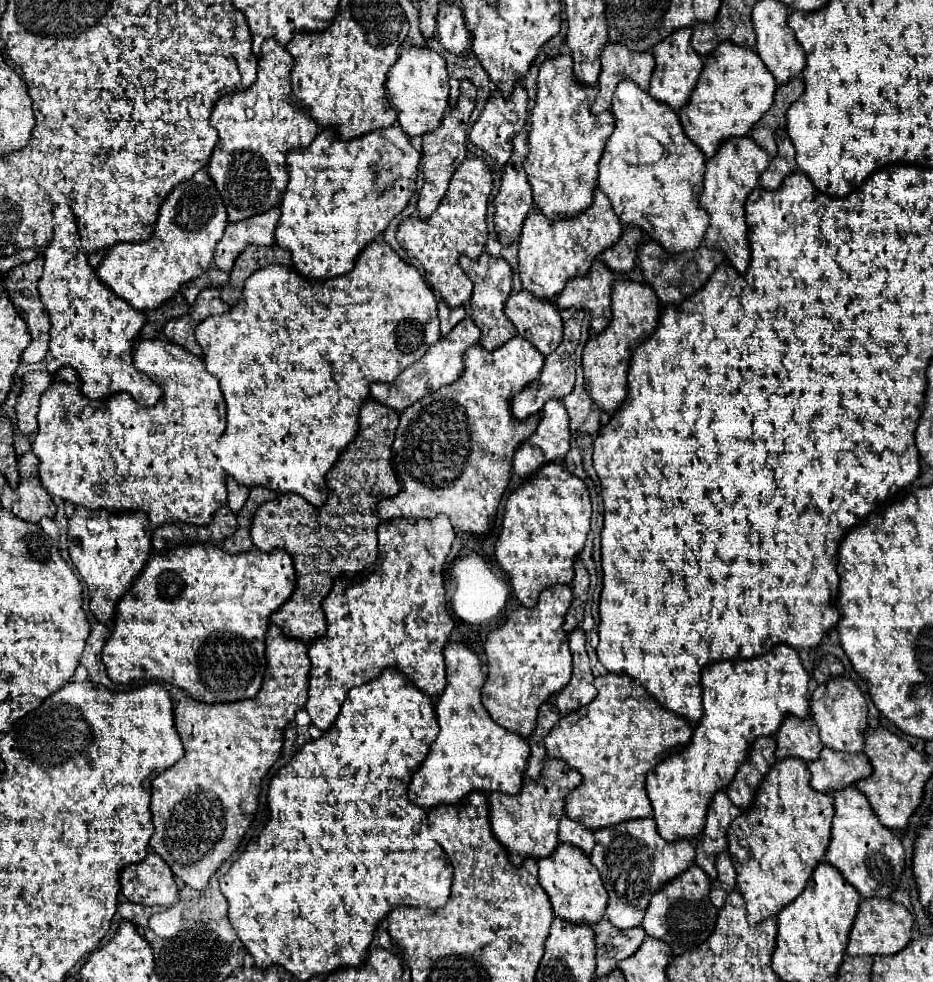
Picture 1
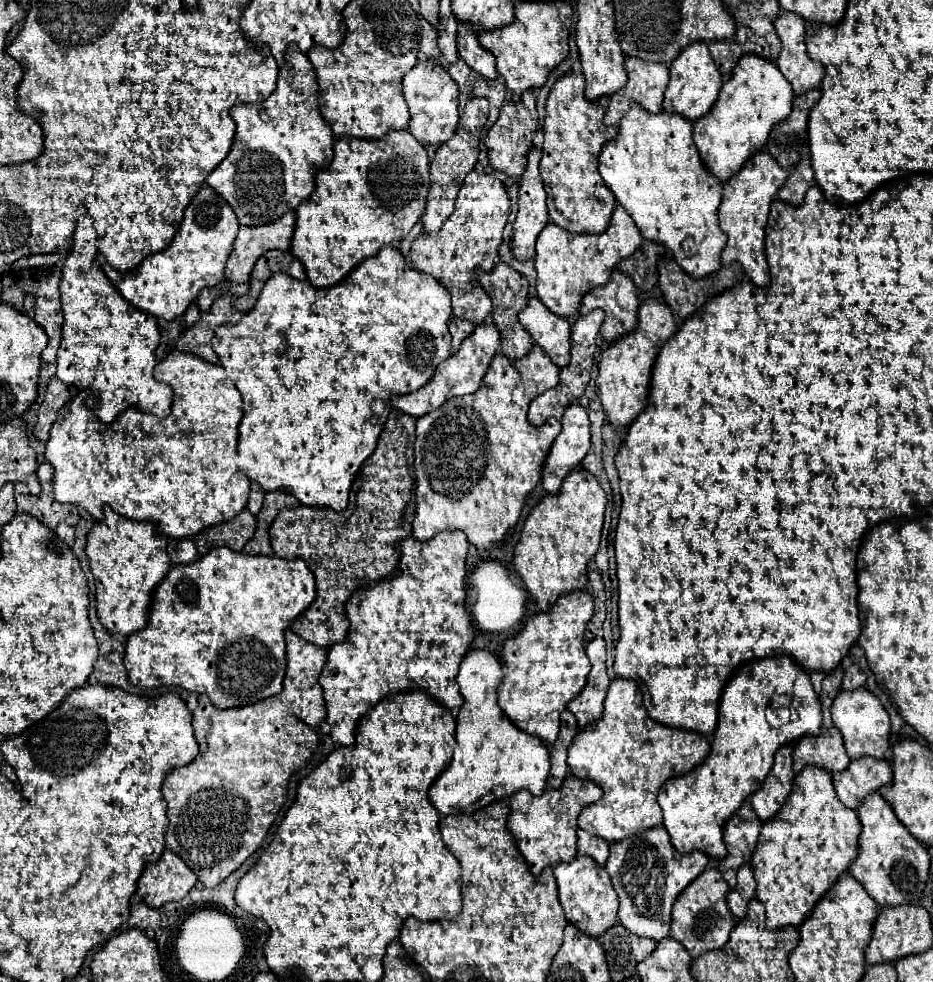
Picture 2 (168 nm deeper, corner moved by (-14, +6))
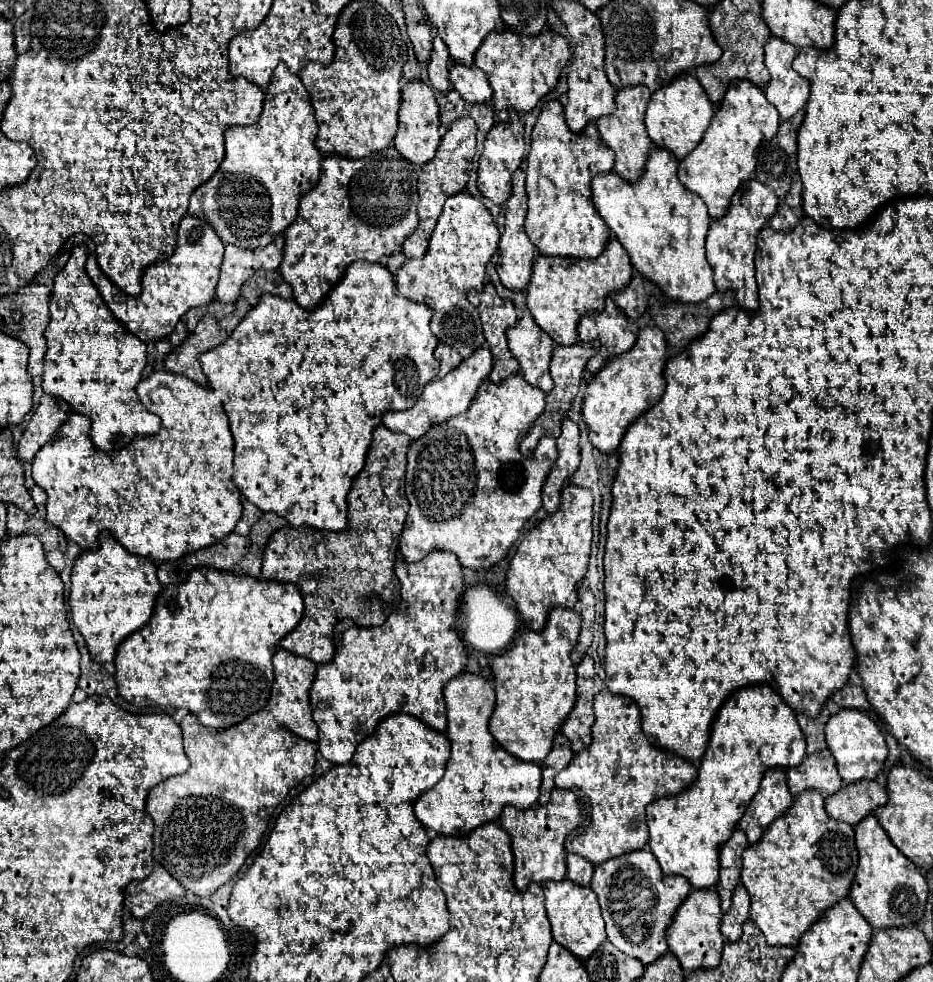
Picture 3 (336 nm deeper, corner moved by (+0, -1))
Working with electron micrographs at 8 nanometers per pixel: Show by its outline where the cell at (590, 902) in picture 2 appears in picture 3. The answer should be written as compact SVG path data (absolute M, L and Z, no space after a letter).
M571 879L545 881L543 891L545 891L547 917L553 927L553 939L557 943L565 945L573 955L577 955L585 961L607 939L597 895L593 895L591 887L581 887L581 885L573 883Z

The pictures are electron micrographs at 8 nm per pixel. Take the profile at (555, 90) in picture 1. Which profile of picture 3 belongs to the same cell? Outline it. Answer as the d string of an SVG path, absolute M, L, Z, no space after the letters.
M549 101L533 127L531 133L531 151L527 155L527 195L529 195L529 211L525 219L525 231L531 243L543 255L565 255L565 257L597 257L609 241L609 227L601 221L601 215L593 207L591 199L591 179L597 173L607 173L613 169L613 153L601 145L597 135L595 121L585 127L581 137L567 127L563 117L563 105L559 101Z

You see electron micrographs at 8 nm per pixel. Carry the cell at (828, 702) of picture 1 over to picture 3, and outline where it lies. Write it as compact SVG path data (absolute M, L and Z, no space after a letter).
M839 709L835 715L829 717L825 725L827 745L837 761L839 775L845 783L855 783L859 779L875 779L877 771L883 769L887 757L885 737L875 725L875 721L861 709Z

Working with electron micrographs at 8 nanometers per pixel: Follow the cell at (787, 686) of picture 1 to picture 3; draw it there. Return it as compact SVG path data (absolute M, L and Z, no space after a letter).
M757 683L733 691L727 701L717 711L711 725L711 737L705 755L699 765L697 779L677 795L661 797L647 805L647 825L649 825L649 847L657 857L665 875L683 875L695 889L713 887L719 879L719 845L729 839L737 827L745 807L753 799L769 767L793 767L805 759L805 735L797 723L795 711L783 701L783 697L769 685Z

